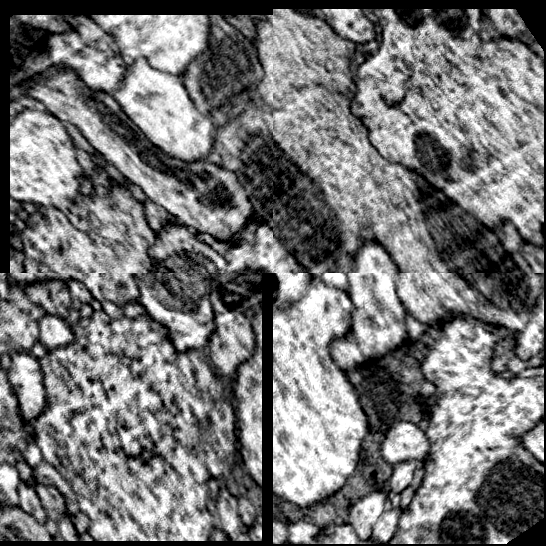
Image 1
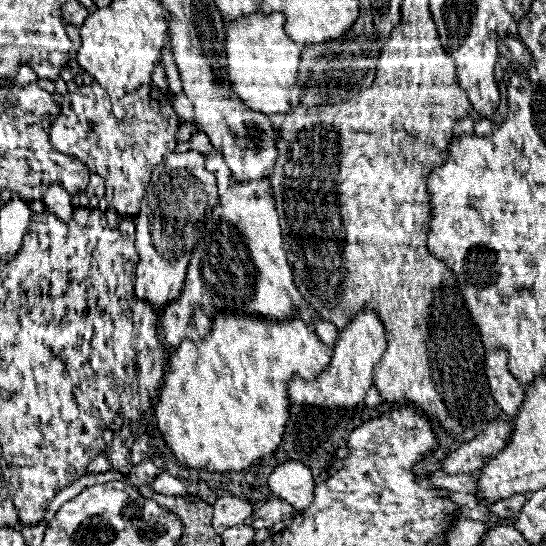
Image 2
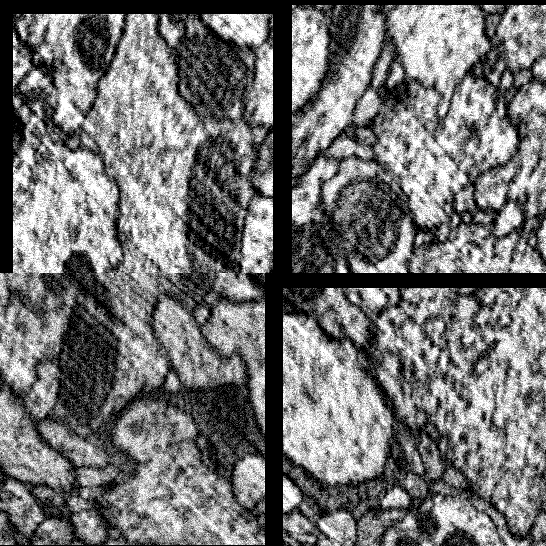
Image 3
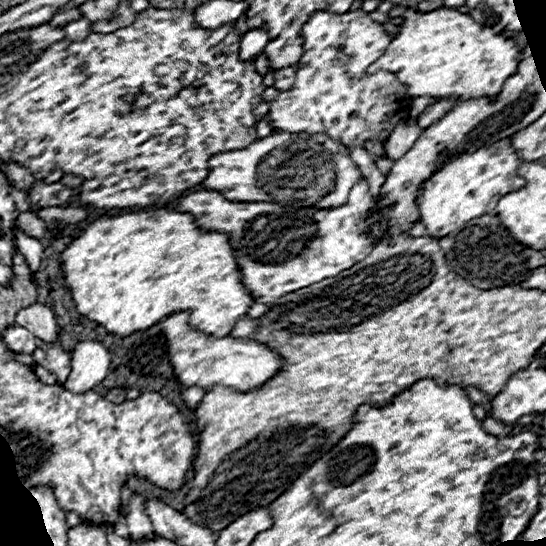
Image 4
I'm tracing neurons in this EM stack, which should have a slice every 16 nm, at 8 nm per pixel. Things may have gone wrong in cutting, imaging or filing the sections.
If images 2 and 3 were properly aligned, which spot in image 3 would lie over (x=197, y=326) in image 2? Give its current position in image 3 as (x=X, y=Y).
(x=333, y=326)

